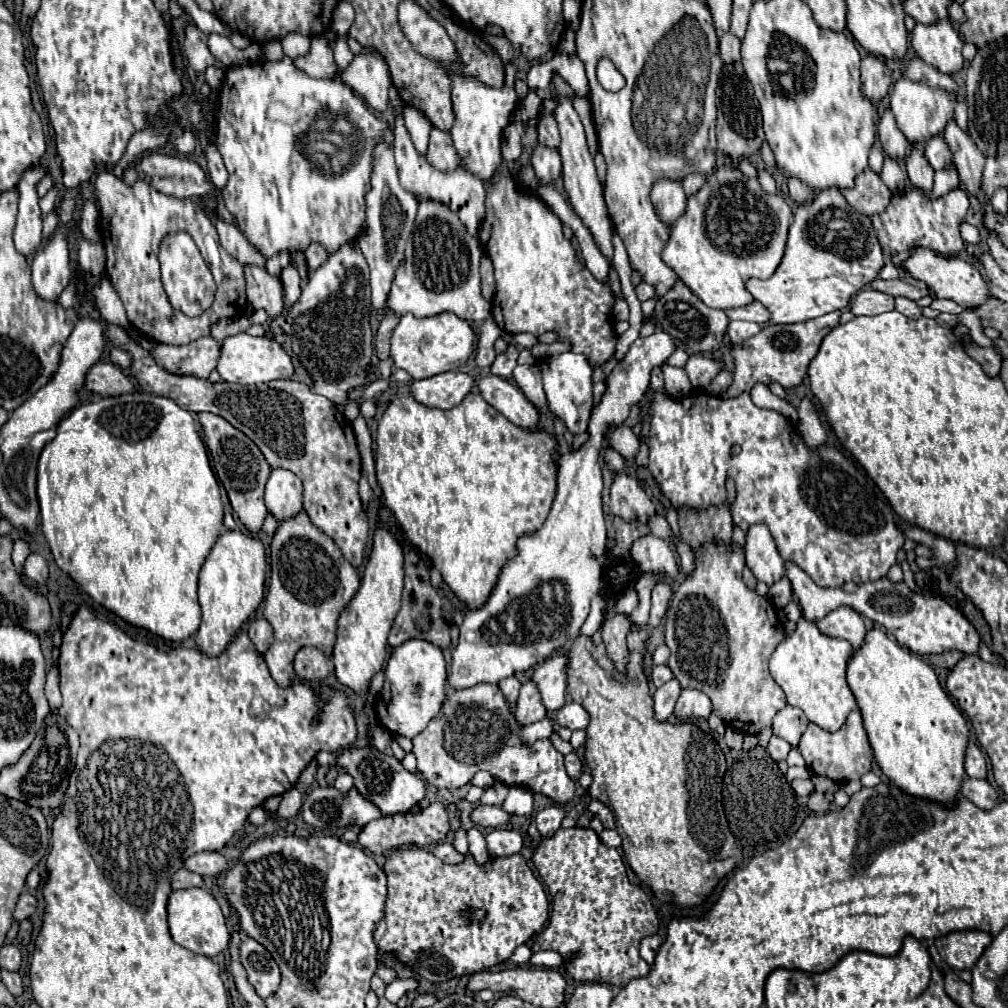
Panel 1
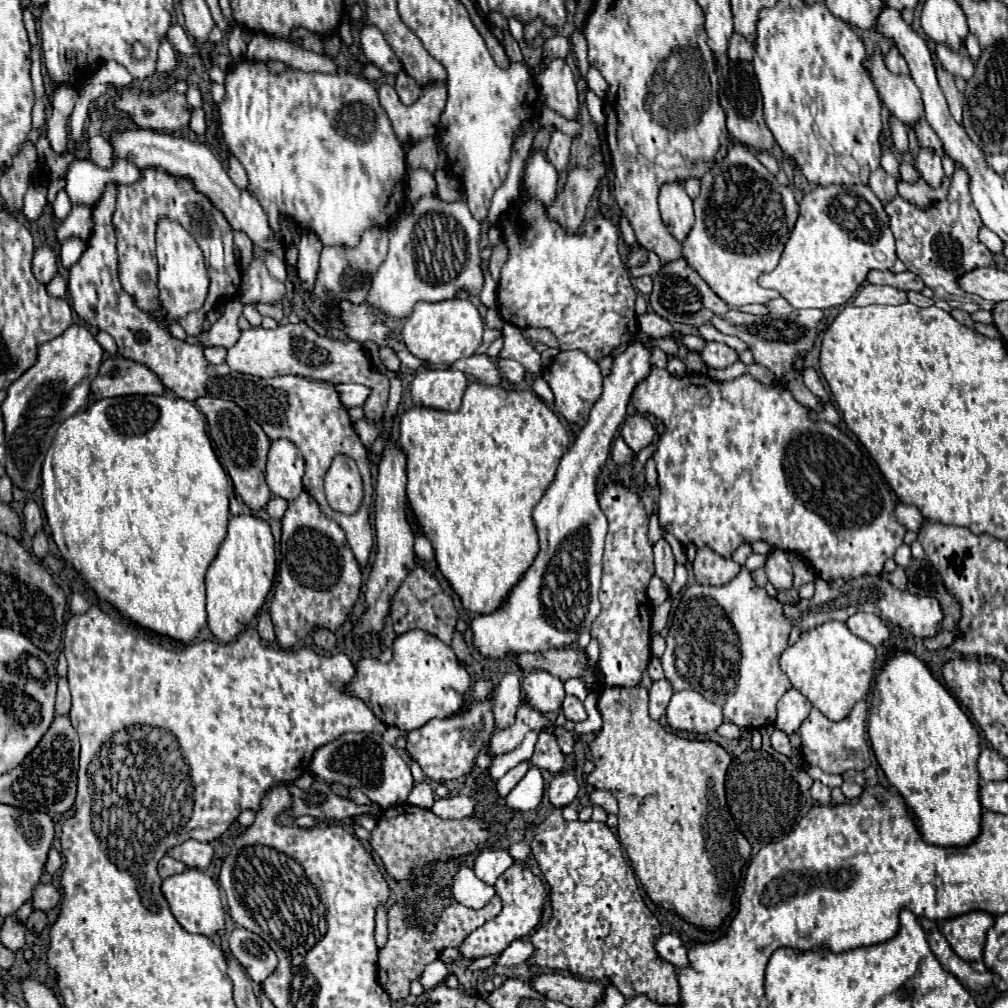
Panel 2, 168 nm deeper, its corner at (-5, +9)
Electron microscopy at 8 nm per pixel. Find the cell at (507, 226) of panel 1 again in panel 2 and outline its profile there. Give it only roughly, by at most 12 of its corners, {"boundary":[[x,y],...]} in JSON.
{"boundary":[[498,222],[498,312],[600,362],[638,332],[618,228]]}

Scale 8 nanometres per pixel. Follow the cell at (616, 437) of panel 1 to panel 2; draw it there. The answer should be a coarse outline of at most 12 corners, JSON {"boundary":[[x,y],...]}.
{"boundary":[[642,414],[628,416],[620,436],[638,454],[654,428]]}

